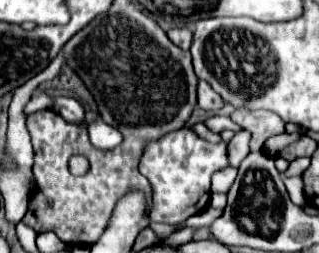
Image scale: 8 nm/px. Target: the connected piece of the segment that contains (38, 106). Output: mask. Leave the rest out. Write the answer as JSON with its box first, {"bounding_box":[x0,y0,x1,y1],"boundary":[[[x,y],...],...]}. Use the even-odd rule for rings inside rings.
{"bounding_box":[25,91,53,115],"boundary":[[[35,91],[31,101],[25,105],[25,113],[31,115],[31,113],[43,111],[43,109],[53,109],[53,97],[45,91]]]}

